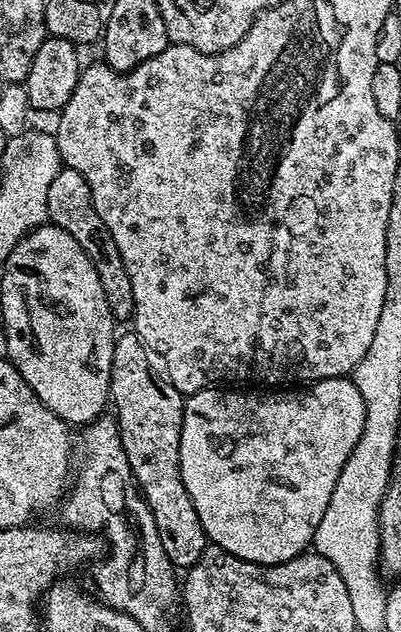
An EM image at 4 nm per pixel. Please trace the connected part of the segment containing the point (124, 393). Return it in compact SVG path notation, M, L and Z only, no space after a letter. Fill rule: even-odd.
M133 332L119 333L114 339L110 397L112 406L118 409L118 431L133 481L138 481L139 488L146 493L146 502L154 513L154 530L167 560L181 568L195 566L208 549L208 539L180 472L178 449L184 395L170 383L155 355Z

